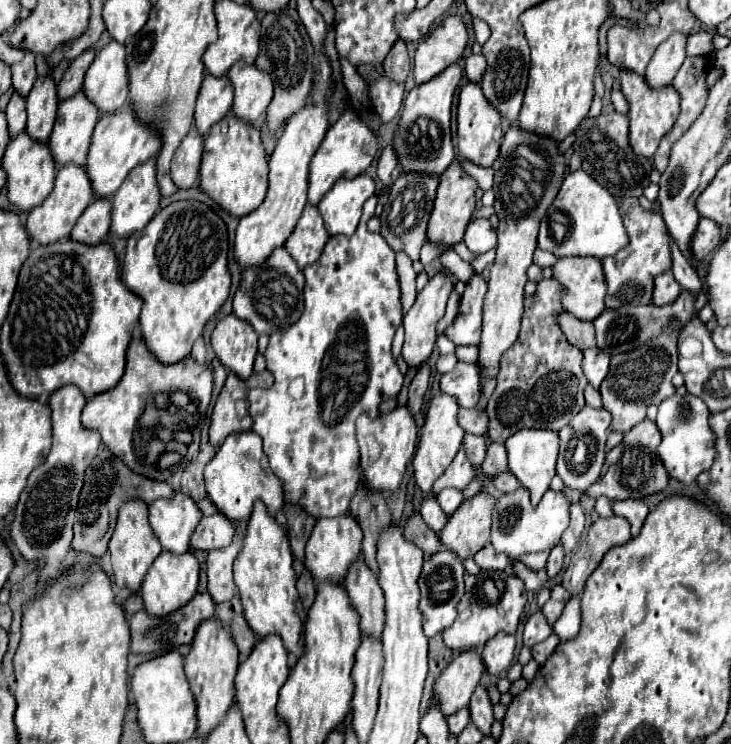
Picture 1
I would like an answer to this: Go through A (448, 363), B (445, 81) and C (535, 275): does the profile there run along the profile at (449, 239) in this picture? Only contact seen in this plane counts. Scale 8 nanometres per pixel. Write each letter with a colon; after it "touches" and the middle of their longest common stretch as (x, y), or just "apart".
A: apart
B: touches (448, 165)
C: apart

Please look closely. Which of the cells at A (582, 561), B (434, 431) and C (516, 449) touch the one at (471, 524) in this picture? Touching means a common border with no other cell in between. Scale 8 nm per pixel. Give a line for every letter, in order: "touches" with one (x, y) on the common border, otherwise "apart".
A: apart
B: apart
C: apart

